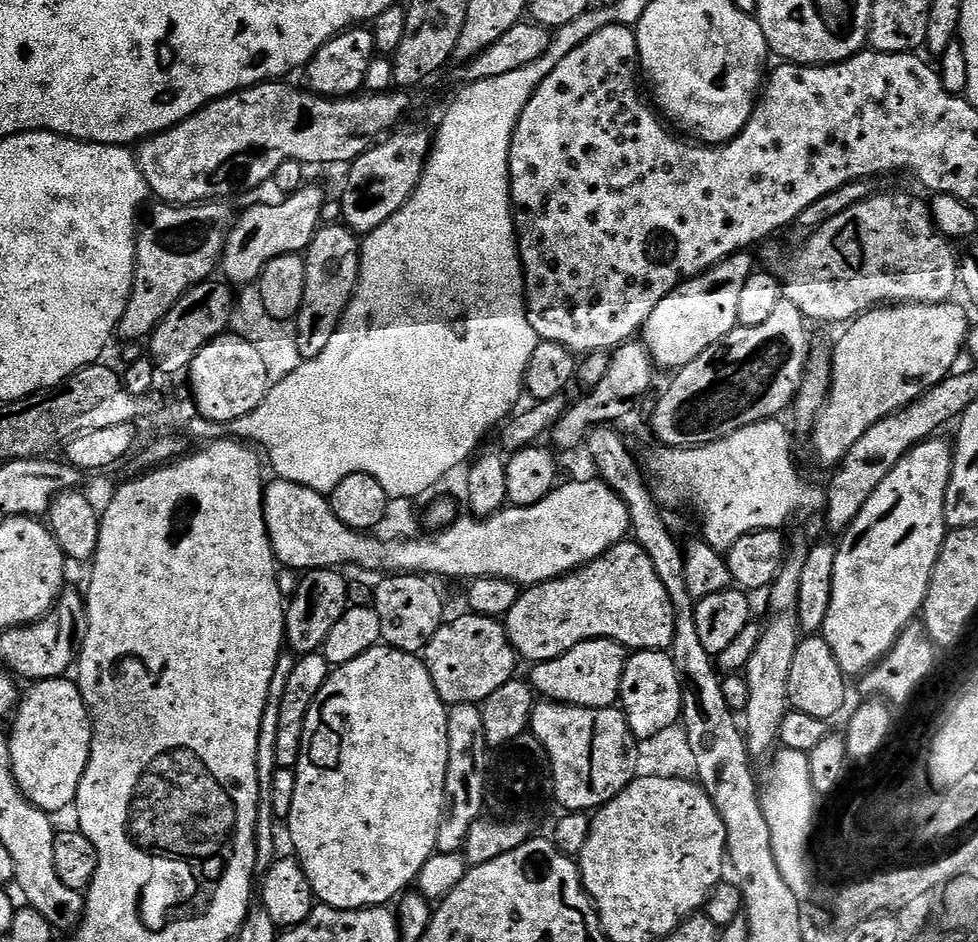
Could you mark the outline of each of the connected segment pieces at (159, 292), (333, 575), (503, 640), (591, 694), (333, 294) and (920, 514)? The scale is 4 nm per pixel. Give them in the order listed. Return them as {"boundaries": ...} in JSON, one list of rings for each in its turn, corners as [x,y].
{"boundaries":[[[[210,200],[202,204],[160,206],[149,218],[148,225],[145,228],[143,225],[136,233],[136,277],[132,283],[128,305],[120,319],[119,339],[147,341],[188,290],[209,279],[215,273],[212,272],[215,268],[217,271],[233,223],[234,211],[232,212],[228,202]]],[[[313,568],[301,575],[304,577],[301,578],[296,593],[287,601],[284,617],[286,644],[289,649],[292,647],[296,654],[320,652],[338,618],[342,618],[342,614],[348,611],[350,601],[344,574],[343,571],[331,568]]],[[[467,615],[441,624],[422,653],[434,686],[448,706],[479,705],[490,698],[498,686],[506,686],[506,682],[517,675],[518,657],[508,641],[507,627],[491,616]]],[[[584,640],[574,646],[574,650],[535,665],[530,683],[548,702],[572,704],[575,708],[611,708],[619,701],[622,674],[629,655],[629,649],[613,640]]],[[[323,225],[317,229],[311,246],[305,251],[306,287],[303,291],[302,306],[294,321],[298,334],[298,350],[304,360],[312,360],[326,350],[327,343],[337,332],[341,318],[344,316],[353,294],[356,292],[360,277],[360,245],[357,235],[347,228],[347,225]]],[[[929,438],[924,440],[920,444],[914,445],[901,458],[898,466],[894,466],[894,470],[890,470],[890,474],[886,474],[886,478],[882,478],[878,490],[874,490],[874,494],[870,494],[870,502],[866,502],[866,506],[862,506],[858,518],[854,518],[854,522],[848,527],[847,532],[843,533],[841,540],[844,541],[839,541],[836,549],[836,561],[834,562],[834,586],[832,587],[832,597],[830,598],[830,610],[826,614],[822,635],[824,641],[830,646],[834,658],[840,663],[840,669],[843,670],[845,677],[853,678],[852,676],[856,676],[855,678],[860,678],[863,677],[865,672],[875,668],[888,655],[888,651],[896,645],[896,640],[904,633],[905,626],[921,615],[924,599],[930,586],[932,571],[938,562],[938,554],[944,545],[944,537],[949,531],[949,526],[944,517],[943,506],[947,484],[950,482],[951,476],[953,445],[948,440],[946,442],[940,439]]]]}

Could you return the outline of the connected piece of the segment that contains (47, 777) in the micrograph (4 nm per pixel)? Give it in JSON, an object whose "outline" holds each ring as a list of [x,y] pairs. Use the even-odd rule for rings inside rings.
{"outline":[[[68,678],[55,680],[38,680],[31,685],[32,688],[23,693],[16,711],[11,717],[10,758],[14,766],[14,776],[22,794],[31,804],[38,806],[44,812],[57,814],[63,808],[71,806],[82,792],[84,771],[90,758],[92,745],[92,717],[88,714],[88,707],[80,693],[79,683],[68,681]]]}

